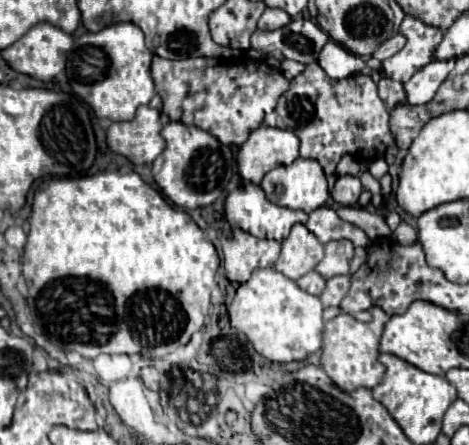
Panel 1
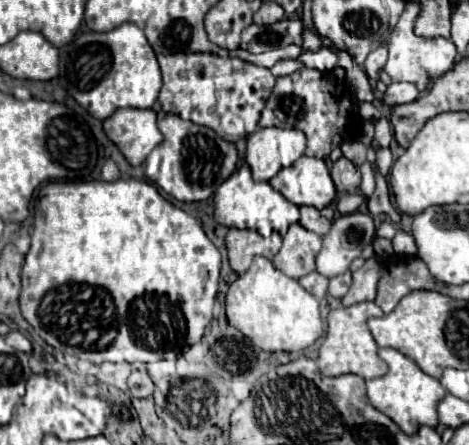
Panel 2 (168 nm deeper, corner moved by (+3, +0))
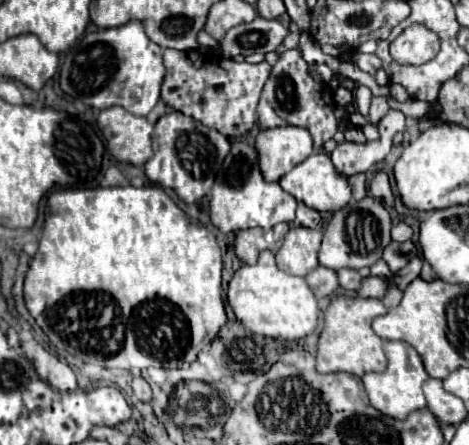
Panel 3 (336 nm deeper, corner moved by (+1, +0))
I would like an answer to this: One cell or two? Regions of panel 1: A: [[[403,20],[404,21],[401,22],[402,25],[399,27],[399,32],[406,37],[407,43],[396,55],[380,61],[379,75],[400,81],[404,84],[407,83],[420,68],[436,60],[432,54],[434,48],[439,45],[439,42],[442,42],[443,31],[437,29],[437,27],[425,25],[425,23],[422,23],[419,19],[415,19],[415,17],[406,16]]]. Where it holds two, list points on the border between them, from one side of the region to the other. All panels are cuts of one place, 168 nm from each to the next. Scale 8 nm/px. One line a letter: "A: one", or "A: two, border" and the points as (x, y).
A: one

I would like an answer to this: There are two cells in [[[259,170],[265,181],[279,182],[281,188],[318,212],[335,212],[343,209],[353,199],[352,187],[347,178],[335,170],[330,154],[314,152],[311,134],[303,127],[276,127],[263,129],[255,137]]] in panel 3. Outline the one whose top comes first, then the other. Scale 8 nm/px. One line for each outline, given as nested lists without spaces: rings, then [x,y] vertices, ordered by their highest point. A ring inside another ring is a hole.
[[[303,127],[263,129],[254,140],[259,170],[268,182],[280,181],[314,152],[311,134]]]
[[[324,150],[313,152],[301,164],[295,165],[278,182],[284,191],[295,197],[296,201],[304,203],[304,205],[318,212],[338,211],[338,209],[343,209],[353,199],[352,187],[347,182],[347,178],[335,170],[330,154],[327,154]]]

